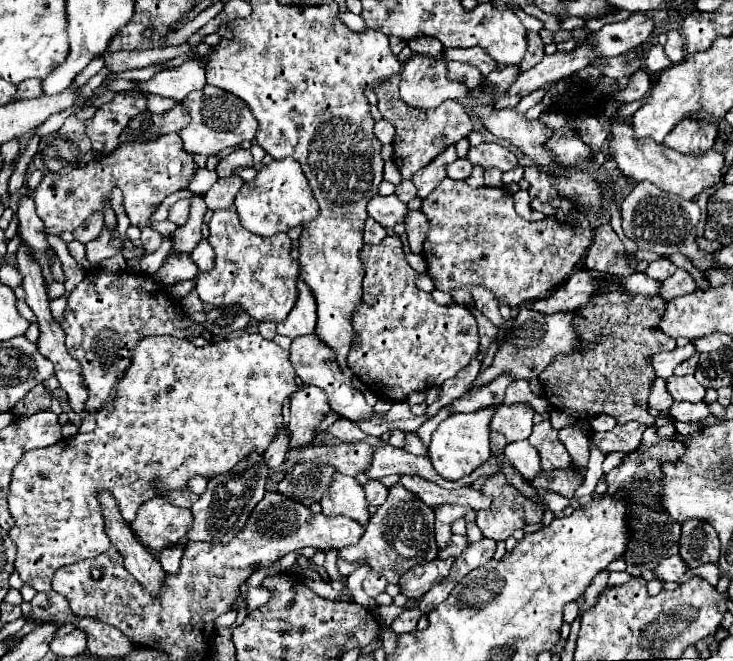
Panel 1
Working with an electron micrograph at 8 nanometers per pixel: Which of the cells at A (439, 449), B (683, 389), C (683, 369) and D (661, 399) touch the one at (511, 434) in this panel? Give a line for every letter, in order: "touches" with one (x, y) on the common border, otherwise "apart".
A: touches (491, 419)
B: apart
C: apart
D: apart

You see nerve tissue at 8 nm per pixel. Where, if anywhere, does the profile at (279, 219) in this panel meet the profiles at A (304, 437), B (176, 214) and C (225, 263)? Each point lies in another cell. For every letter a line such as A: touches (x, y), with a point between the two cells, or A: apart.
A: apart
B: apart
C: touches (252, 231)

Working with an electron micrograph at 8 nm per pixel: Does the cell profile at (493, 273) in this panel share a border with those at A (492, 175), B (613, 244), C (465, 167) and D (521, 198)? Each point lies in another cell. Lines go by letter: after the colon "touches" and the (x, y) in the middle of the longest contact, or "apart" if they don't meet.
A: touches (494, 187)
B: touches (587, 249)
C: touches (456, 179)
D: touches (520, 215)

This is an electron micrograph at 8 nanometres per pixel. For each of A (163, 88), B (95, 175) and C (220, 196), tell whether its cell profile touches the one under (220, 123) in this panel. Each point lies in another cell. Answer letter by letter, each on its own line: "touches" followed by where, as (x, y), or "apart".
A: touches (194, 91)
B: touches (183, 145)
C: apart

